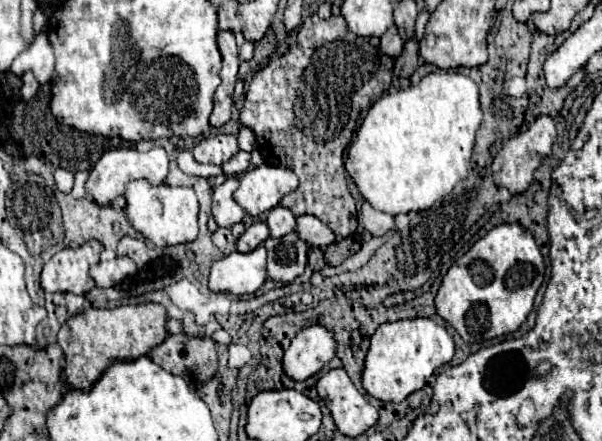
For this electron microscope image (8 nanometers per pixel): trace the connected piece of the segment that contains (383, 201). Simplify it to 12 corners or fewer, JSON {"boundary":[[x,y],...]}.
{"boundary":[[428,74],[372,104],[346,170],[396,216],[468,176],[474,80]]}

